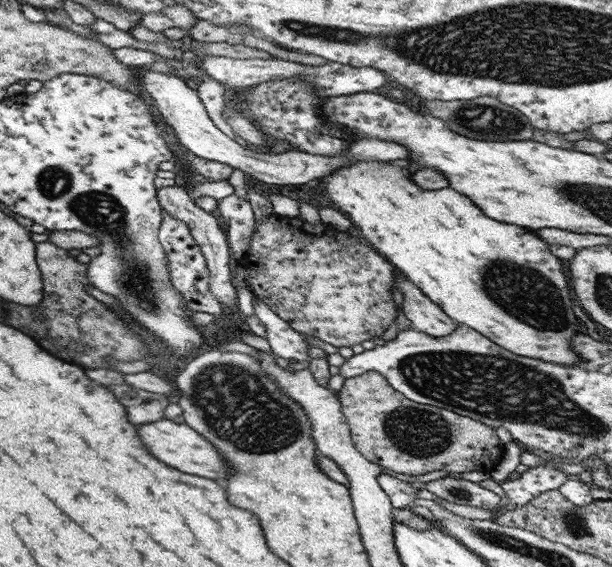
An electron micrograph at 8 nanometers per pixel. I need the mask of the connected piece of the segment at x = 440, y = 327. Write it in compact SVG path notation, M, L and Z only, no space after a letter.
M401 274L397 277L395 290L403 292L401 309L405 317L411 321L413 329L429 334L431 337L441 338L441 336L449 336L460 325L460 322L447 316L439 305L425 296L407 276L404 278Z

